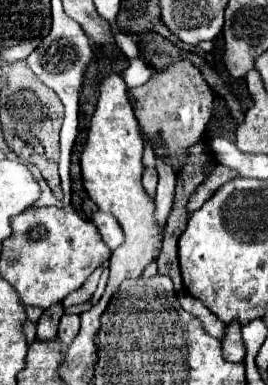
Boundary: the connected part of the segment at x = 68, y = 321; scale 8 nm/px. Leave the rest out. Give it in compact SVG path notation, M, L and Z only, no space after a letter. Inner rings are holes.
M64 314L62 320L60 320L60 328L58 328L58 338L64 342L64 344L70 344L76 334L80 332L80 316L74 316L74 314Z

